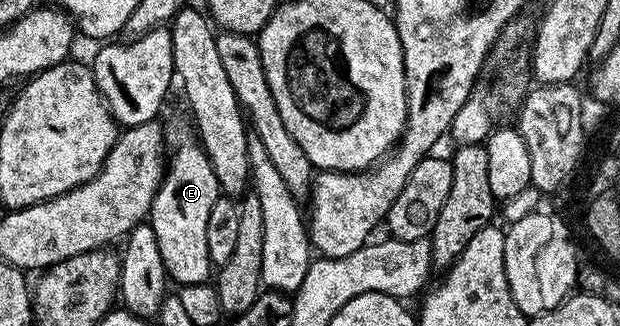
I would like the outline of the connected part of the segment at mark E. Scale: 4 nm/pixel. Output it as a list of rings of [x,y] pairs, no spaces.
[[[176,131],[173,135],[171,132],[164,180],[156,190],[150,212],[150,222],[154,237],[158,237],[164,268],[168,270],[169,280],[176,285],[209,282],[214,268],[210,253],[206,250],[206,221],[210,218],[214,201],[222,197],[218,177],[214,177],[214,169],[203,147],[197,136],[188,131]]]

